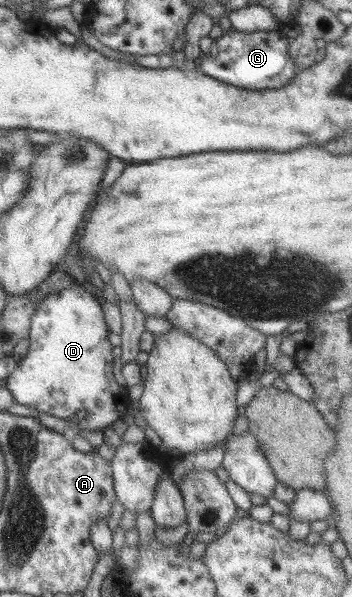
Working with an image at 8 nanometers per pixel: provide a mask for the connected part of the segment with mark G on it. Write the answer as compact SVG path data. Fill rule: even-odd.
M228 29L220 38L212 41L208 55L200 59L198 71L240 89L280 89L297 72L294 62L288 58L290 38L290 33L282 29L252 33Z

